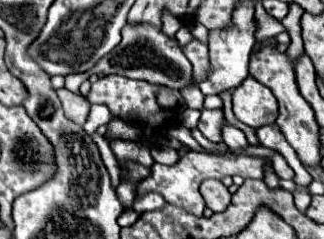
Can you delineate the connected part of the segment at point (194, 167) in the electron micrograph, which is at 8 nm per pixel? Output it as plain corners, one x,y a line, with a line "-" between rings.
194,151
186,153
176,165
166,167
166,165
152,165
152,175
144,179
138,185
138,193
148,193
156,191
160,193
168,203
184,207
188,213
202,217
204,211
204,199
200,193
174,193
174,191
198,191
200,183
208,177
212,179
222,179
226,175
240,175
240,177
252,177
252,179
264,179
264,165
266,161
262,157
220,157
220,155
198,155

